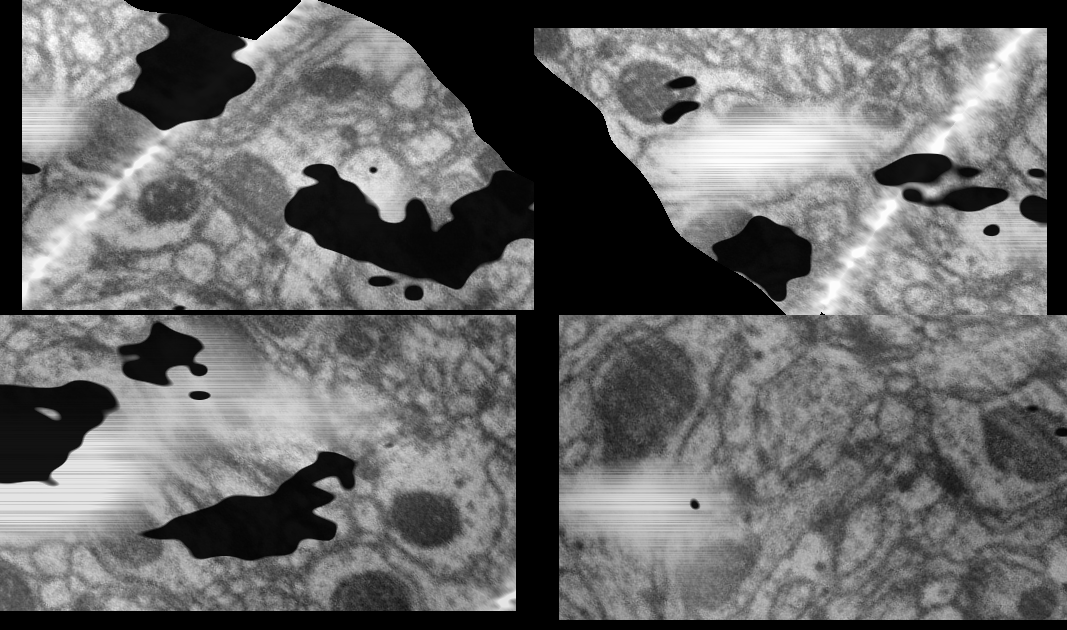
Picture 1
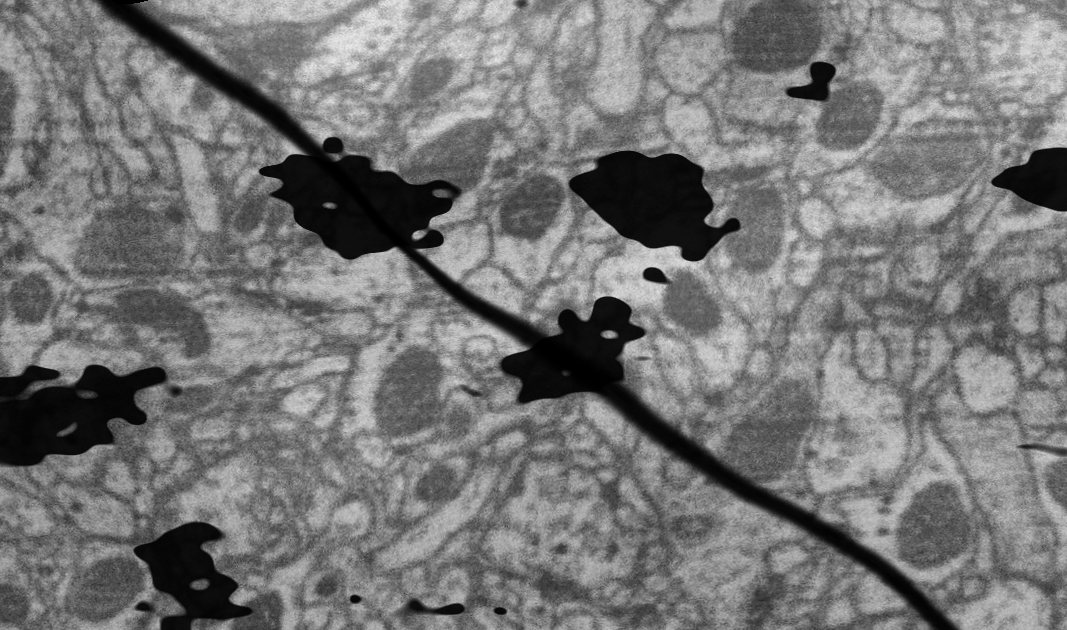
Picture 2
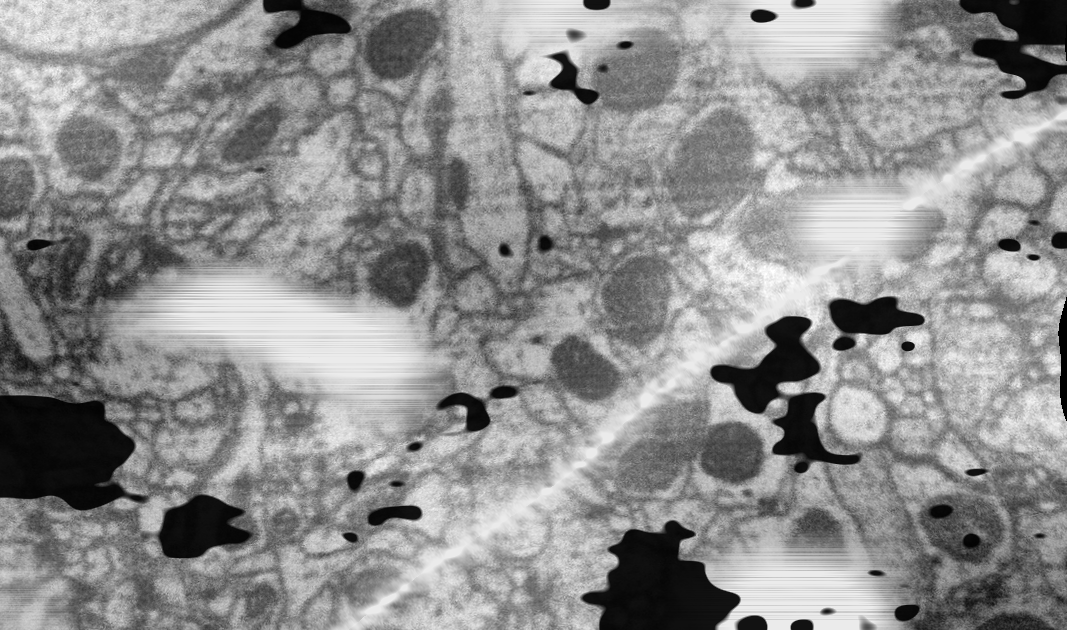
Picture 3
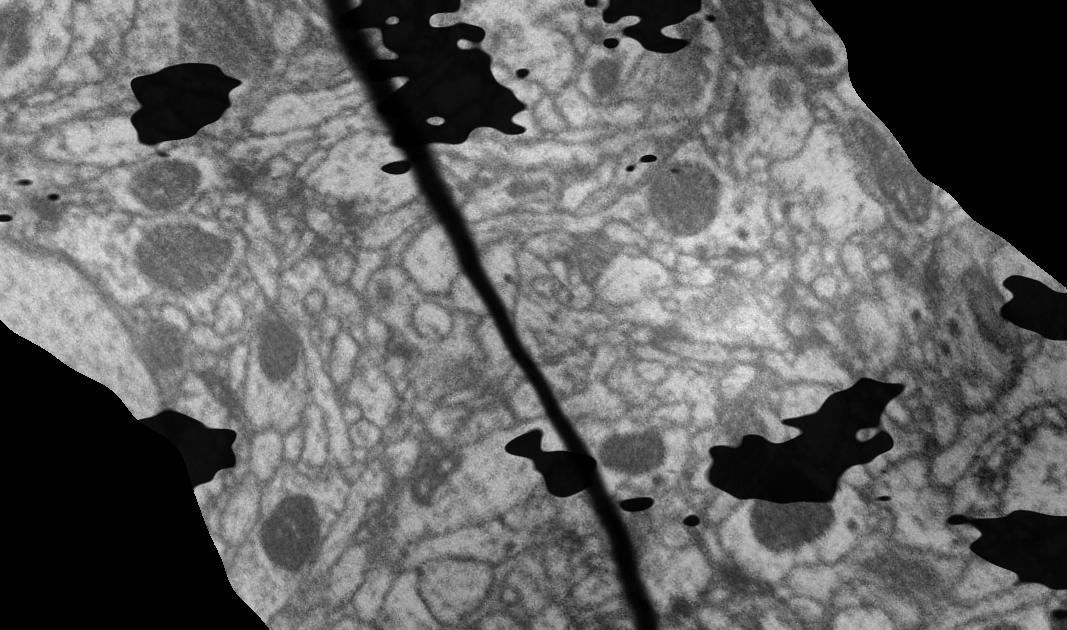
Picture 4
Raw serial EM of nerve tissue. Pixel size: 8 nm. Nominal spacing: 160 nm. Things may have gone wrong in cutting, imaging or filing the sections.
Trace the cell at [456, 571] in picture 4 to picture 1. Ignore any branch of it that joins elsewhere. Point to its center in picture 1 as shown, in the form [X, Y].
[365, 180]

